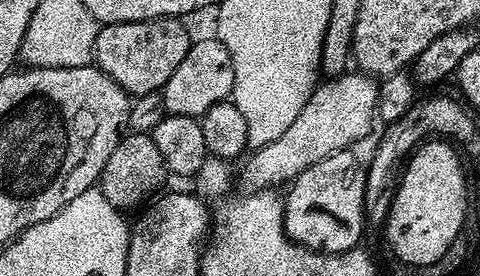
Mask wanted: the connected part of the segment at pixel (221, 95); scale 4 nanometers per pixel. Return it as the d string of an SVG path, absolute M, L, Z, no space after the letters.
M216 38L210 40L194 39L187 50L187 58L179 62L175 74L167 78L163 95L165 111L170 116L201 117L211 106L230 99L235 82L235 66L231 54L227 54L227 46Z

